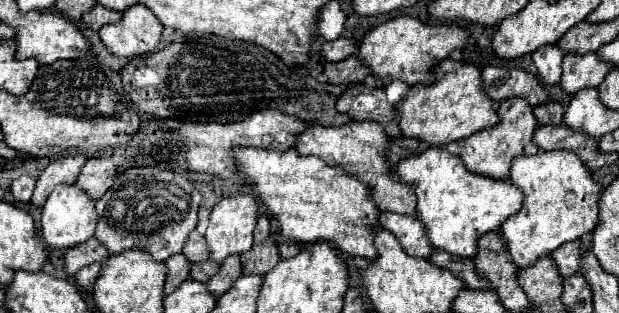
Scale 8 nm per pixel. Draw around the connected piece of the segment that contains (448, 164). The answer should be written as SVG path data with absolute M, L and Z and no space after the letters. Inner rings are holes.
M427 148L423 152L409 154L391 168L391 178L415 186L415 216L423 224L427 240L433 248L455 256L471 258L471 254L475 254L475 238L489 230L497 230L501 222L511 214L517 214L521 206L519 188L513 188L507 180L471 174L459 156L445 148Z

